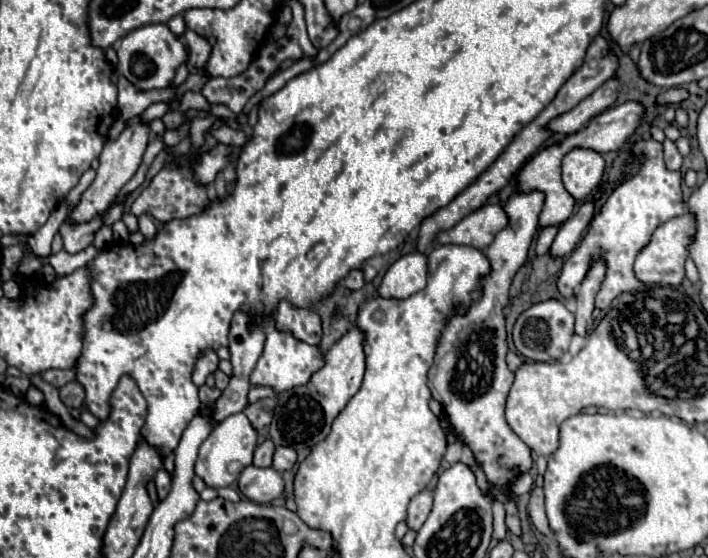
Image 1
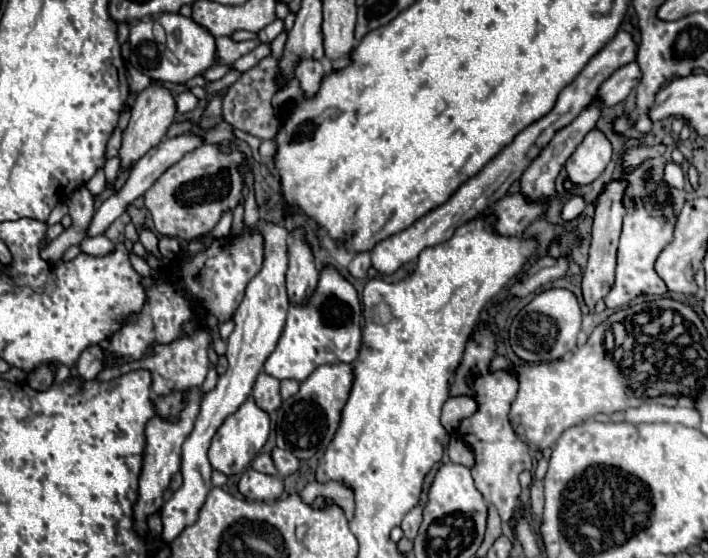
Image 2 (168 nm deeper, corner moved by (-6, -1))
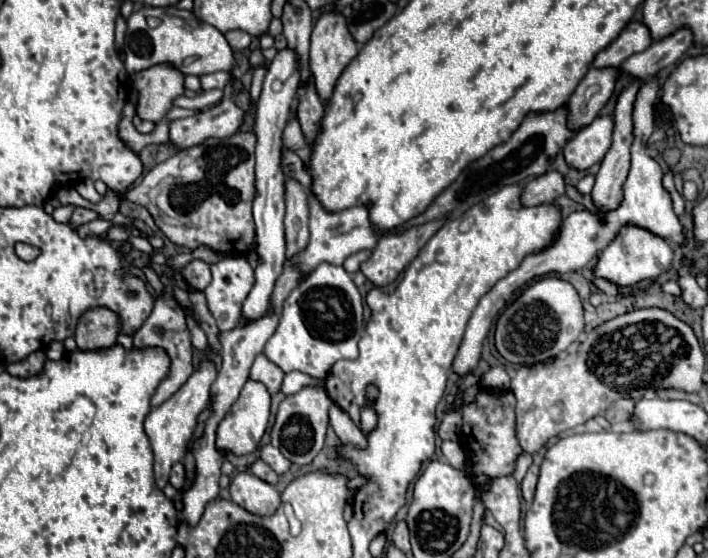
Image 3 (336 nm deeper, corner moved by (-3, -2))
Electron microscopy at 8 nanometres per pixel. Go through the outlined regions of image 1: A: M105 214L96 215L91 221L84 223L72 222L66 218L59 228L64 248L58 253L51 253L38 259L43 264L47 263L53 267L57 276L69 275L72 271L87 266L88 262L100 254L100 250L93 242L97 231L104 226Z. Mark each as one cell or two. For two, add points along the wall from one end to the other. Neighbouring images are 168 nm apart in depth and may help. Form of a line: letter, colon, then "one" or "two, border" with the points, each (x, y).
A: two, border (92, 244), (75, 252), (68, 252), (63, 249)

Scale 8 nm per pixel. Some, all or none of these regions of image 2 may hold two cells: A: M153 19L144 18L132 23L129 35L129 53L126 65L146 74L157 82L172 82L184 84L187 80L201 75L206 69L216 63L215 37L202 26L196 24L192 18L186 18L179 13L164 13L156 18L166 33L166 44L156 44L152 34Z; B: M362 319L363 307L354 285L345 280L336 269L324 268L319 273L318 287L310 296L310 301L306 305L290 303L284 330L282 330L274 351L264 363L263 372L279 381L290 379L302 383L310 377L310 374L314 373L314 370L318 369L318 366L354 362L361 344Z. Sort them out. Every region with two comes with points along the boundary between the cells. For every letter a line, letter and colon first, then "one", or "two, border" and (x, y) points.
A: one
B: one

